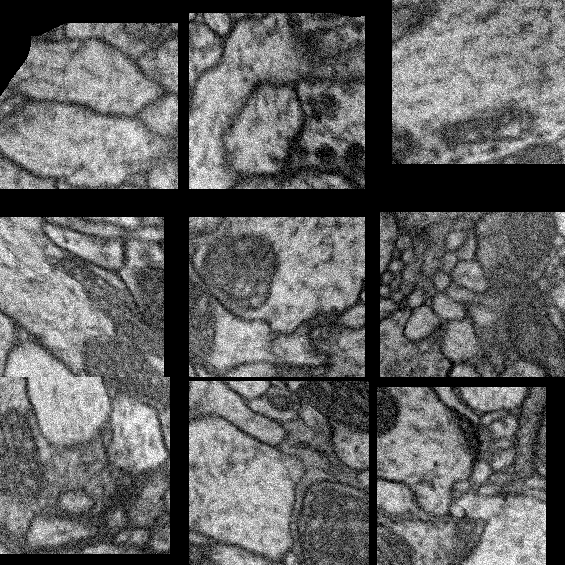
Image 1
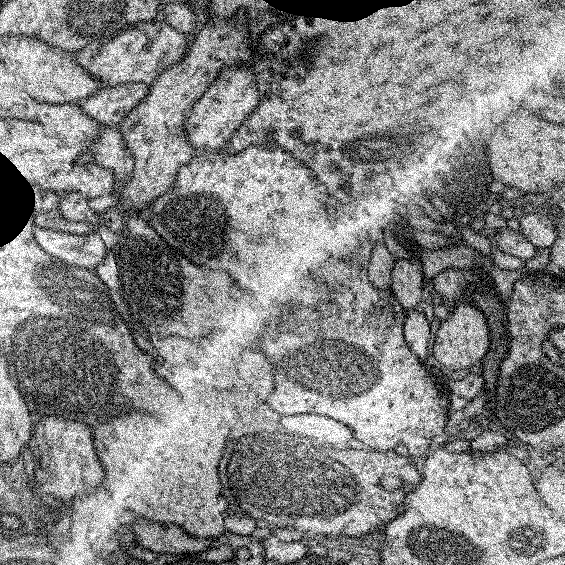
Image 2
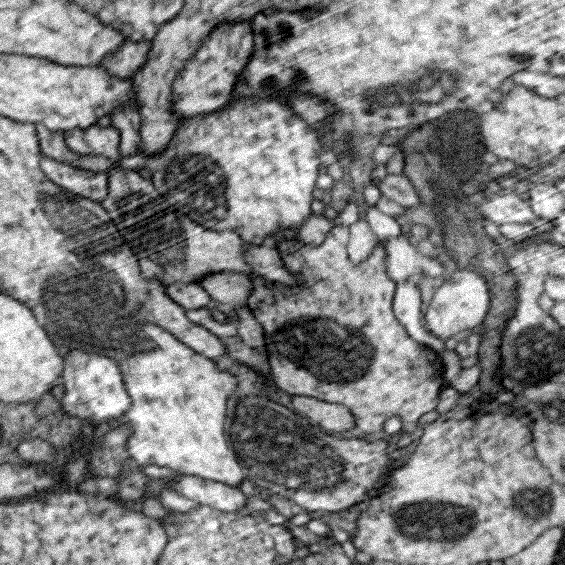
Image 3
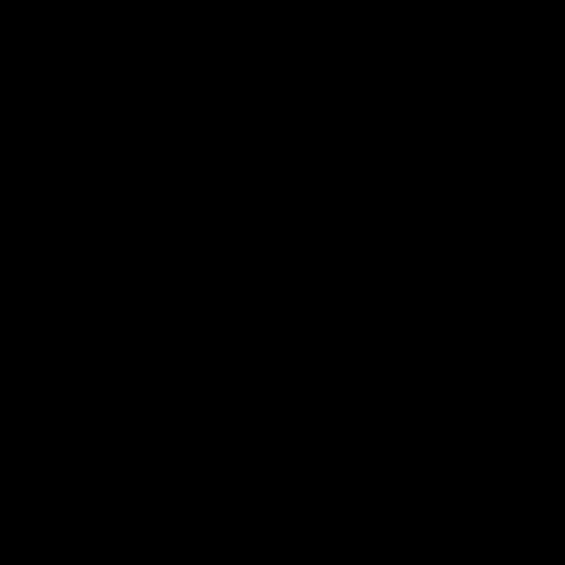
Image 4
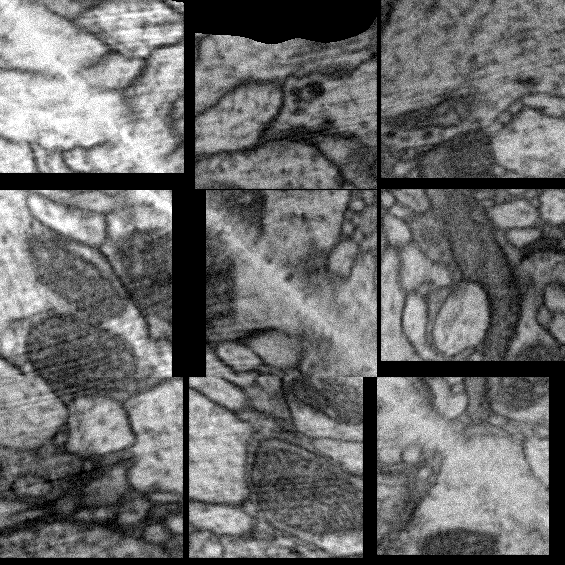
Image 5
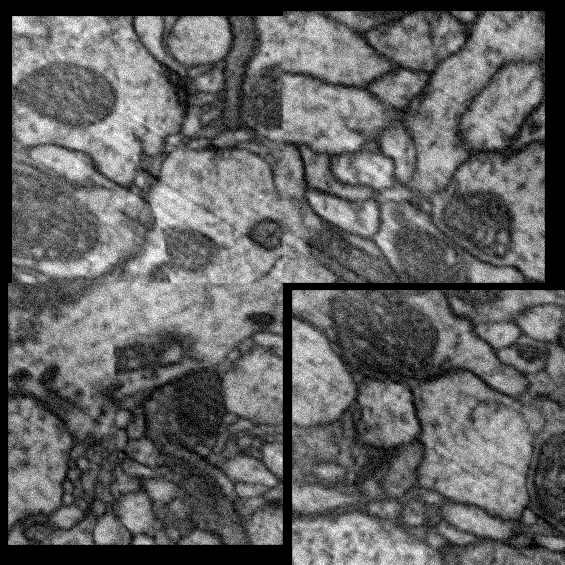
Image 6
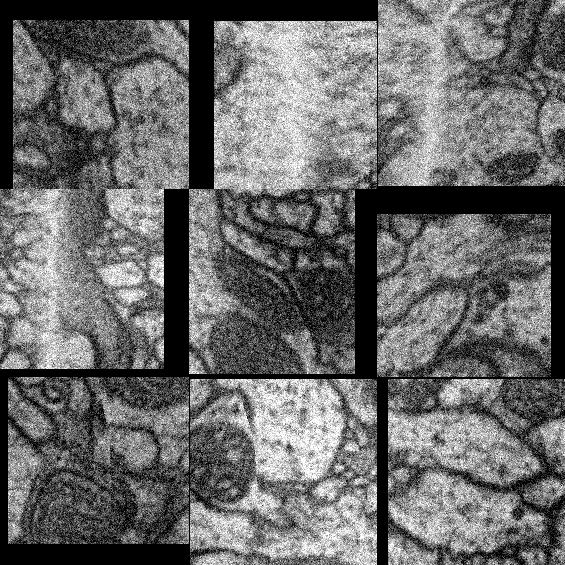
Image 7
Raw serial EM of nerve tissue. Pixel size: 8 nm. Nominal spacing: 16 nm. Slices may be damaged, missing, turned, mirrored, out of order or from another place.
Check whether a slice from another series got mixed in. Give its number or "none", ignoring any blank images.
none

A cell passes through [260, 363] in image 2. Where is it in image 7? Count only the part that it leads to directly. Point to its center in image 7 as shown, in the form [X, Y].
[80, 400]

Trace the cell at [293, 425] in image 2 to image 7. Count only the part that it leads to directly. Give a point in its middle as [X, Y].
[139, 452]

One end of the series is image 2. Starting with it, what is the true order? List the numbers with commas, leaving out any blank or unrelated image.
2, 6, 1, 3, 5, 7

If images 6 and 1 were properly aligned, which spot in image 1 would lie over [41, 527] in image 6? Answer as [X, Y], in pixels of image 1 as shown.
[329, 326]

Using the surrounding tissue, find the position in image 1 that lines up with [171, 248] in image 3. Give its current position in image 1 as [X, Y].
[198, 334]

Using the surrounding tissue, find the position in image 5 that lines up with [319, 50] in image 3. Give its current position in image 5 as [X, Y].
[348, 102]

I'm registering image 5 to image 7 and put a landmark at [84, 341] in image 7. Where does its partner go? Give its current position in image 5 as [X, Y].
[478, 293]

